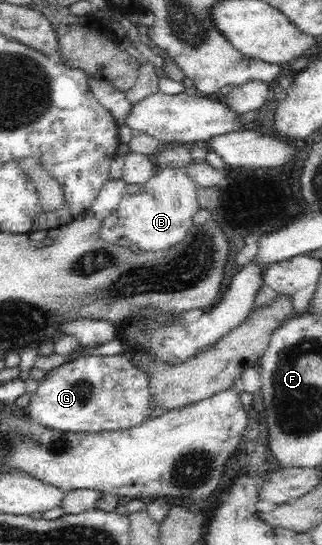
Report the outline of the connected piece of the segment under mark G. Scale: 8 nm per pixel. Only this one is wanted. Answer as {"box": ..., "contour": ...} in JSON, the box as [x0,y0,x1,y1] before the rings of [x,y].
{"box":[28,352,151,432],"contour":[[[123,352],[112,356],[86,356],[59,365],[46,372],[32,393],[28,407],[29,416],[42,426],[66,432],[123,431],[151,418],[151,390],[149,371],[139,369]]]}

